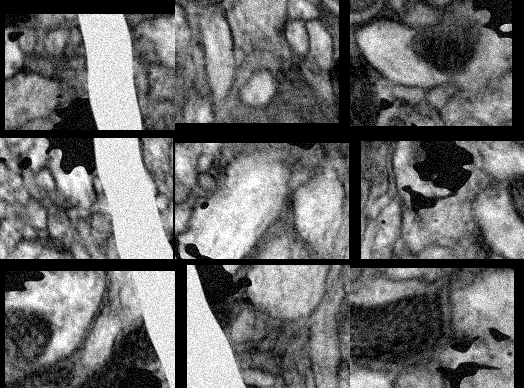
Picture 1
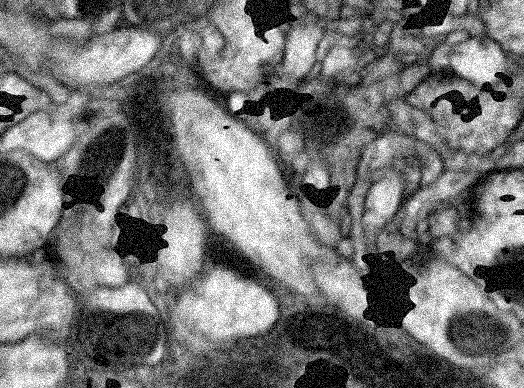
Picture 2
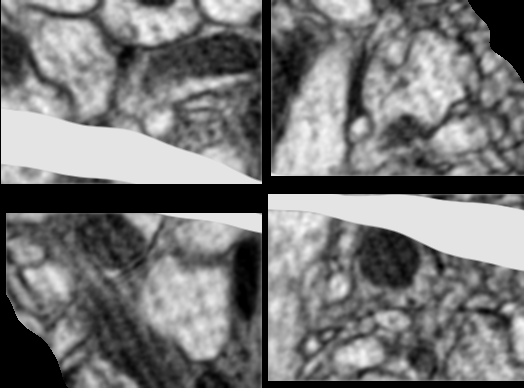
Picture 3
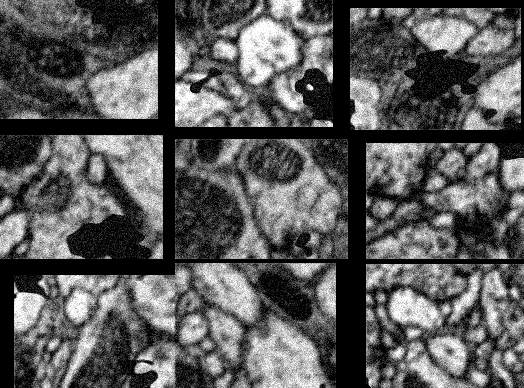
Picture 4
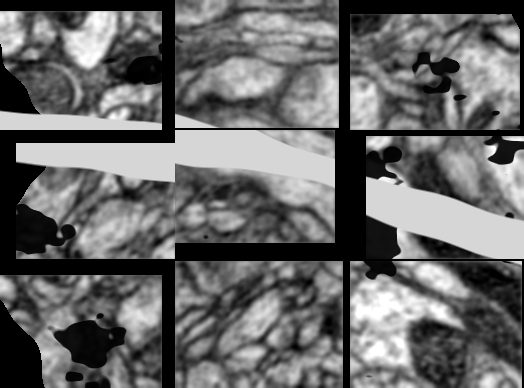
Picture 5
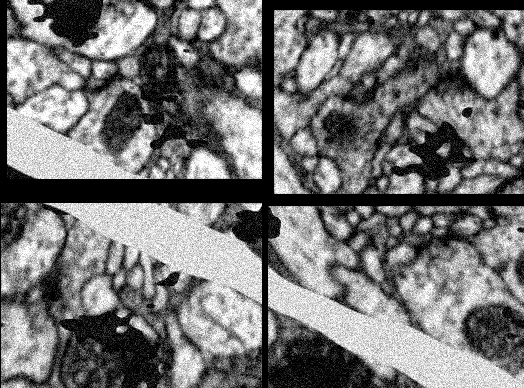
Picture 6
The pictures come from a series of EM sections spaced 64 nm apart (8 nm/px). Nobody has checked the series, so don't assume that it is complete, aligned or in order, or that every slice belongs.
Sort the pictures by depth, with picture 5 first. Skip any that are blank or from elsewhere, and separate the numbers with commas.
5, 1, 6, 2, 3, 4

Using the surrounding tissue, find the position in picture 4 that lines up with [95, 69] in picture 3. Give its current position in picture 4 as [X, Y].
[166, 305]

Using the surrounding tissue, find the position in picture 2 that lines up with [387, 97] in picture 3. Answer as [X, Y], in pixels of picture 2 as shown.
[235, 68]

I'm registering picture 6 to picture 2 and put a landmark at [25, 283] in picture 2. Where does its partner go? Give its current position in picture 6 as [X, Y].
[18, 323]

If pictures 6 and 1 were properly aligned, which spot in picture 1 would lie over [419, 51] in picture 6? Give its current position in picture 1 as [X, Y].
[73, 47]

